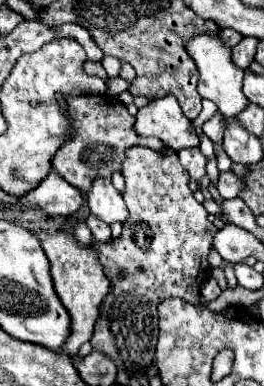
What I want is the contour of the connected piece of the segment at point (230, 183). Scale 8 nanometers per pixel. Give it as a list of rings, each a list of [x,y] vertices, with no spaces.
[[[219,174],[219,182],[217,182],[217,190],[223,198],[237,198],[243,190],[245,190],[245,182],[241,178],[237,178],[235,174]]]

